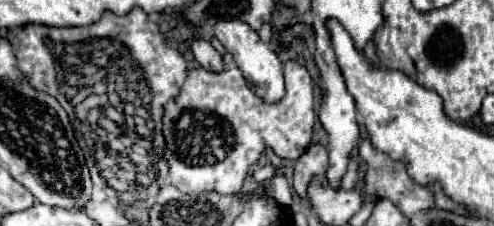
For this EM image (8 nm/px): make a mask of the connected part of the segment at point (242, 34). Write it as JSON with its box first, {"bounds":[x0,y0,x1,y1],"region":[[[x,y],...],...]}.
{"bounds":[214,22,284,102],"region":[[[218,22],[214,24],[214,34],[222,42],[222,46],[234,56],[236,66],[242,70],[244,78],[252,84],[258,96],[266,102],[276,102],[284,96],[284,76],[282,76],[282,62],[278,60],[276,52],[260,40],[258,32],[252,30],[248,24],[242,22]]]}

